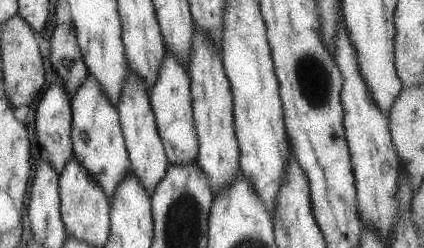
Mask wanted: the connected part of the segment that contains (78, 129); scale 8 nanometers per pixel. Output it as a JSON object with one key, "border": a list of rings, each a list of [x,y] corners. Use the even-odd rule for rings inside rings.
{"border":[[[89,74],[83,79],[79,89],[70,95],[70,106],[70,140],[75,161],[91,175],[91,179],[99,185],[103,195],[110,200],[117,185],[130,171],[116,106],[107,101],[105,93],[99,89],[99,83]]]}

